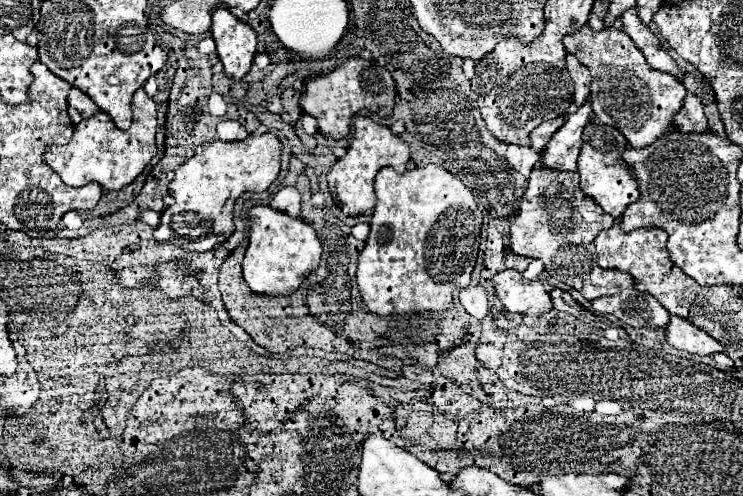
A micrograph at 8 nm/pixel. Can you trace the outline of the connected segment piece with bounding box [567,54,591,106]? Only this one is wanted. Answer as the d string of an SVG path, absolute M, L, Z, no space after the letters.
M567 54L567 70L569 70L573 84L575 84L575 104L581 106L589 96L589 84L591 84L589 68L579 64L573 54Z

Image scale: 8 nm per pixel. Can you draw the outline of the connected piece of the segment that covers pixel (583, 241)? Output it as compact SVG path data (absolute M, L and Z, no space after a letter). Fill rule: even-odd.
M539 160L531 170L519 216L511 224L511 250L521 256L543 260L545 270L557 282L579 290L587 300L619 294L635 286L633 276L615 268L599 268L593 244L595 236L611 228L613 222L615 220L603 212L595 200L583 196L577 172L555 172L555 168L543 168Z

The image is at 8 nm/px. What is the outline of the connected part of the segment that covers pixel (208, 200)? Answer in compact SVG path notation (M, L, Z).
M249 134L241 142L211 142L205 144L201 152L185 160L173 174L175 178L169 182L169 194L173 196L175 204L167 206L161 212L161 224L153 230L153 238L157 242L167 242L167 244L177 244L183 250L211 250L215 244L221 244L231 236L235 230L233 226L233 208L225 208L227 202L235 202L245 190L251 192L263 192L271 186L271 182L279 174L279 160L281 160L281 142L277 140L275 134Z

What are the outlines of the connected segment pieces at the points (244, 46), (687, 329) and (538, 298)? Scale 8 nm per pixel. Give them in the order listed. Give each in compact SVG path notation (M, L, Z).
M217 8L213 12L211 36L217 44L217 54L225 66L225 74L229 78L241 80L249 72L255 58L255 30L235 18L227 8Z
M681 316L669 318L665 338L673 348L679 348L679 350L685 350L691 354L699 354L699 356L707 356L707 354L725 350L715 338L711 338L707 332L695 328L695 324L683 320Z
M517 270L497 272L491 282L509 312L539 316L553 308L543 284L539 280L525 280Z

